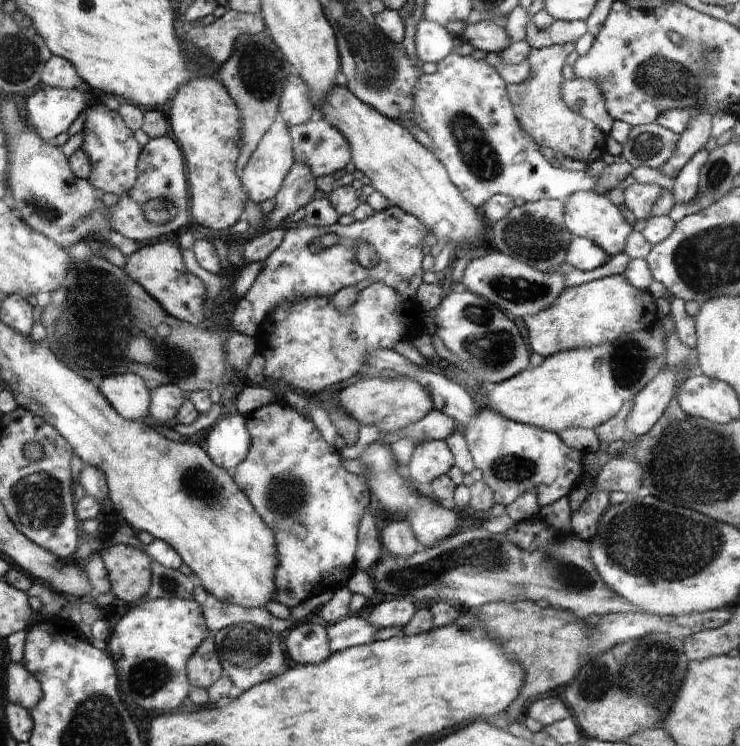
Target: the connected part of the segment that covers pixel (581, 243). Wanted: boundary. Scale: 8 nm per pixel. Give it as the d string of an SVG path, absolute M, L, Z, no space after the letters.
M575 235L568 245L565 262L581 271L591 271L602 266L609 258L601 246L586 237Z

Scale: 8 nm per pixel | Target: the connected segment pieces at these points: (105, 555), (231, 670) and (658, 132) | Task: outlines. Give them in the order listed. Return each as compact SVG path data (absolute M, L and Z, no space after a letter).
M112 545L99 551L109 571L114 597L126 602L138 602L149 591L151 561L144 549L130 545Z
M242 623L224 627L212 637L224 674L228 675L238 688L252 689L254 685L269 681L282 672L286 656L282 652L278 636L273 631L252 623Z
M654 122L633 126L621 155L630 169L647 166L661 169L672 156L680 135Z

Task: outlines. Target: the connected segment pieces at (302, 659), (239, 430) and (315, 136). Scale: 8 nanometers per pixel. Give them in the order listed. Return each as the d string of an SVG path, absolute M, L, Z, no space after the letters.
M317 620L292 626L286 634L286 650L298 665L328 660L333 654L328 628Z
M240 414L222 418L207 435L209 457L230 472L244 460L249 448L250 435L246 430L245 417Z
M316 116L301 125L289 126L290 138L294 148L295 160L309 166L316 177L336 175L352 160L351 146L345 135L329 122Z

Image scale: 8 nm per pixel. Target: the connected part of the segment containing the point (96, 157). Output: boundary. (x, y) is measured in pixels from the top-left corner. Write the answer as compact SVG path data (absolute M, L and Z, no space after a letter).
M99 100L93 103L85 115L81 149L88 155L93 170L87 178L88 182L103 193L113 192L121 195L128 192L140 176L137 170L138 154L141 154L140 144L132 136L132 129L118 111L108 110Z

